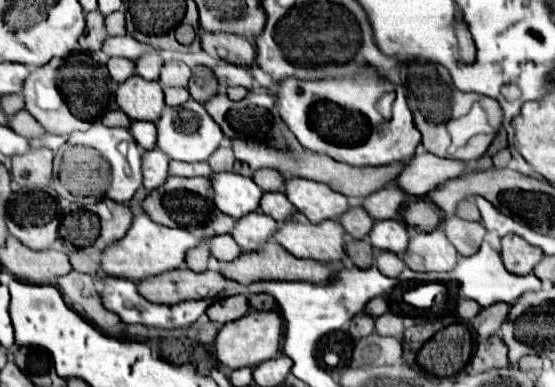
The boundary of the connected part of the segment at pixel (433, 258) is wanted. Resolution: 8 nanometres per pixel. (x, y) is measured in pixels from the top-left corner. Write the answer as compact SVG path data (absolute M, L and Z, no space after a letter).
M434 229L430 233L412 231L402 259L406 267L414 271L448 271L454 269L458 251L442 229Z

